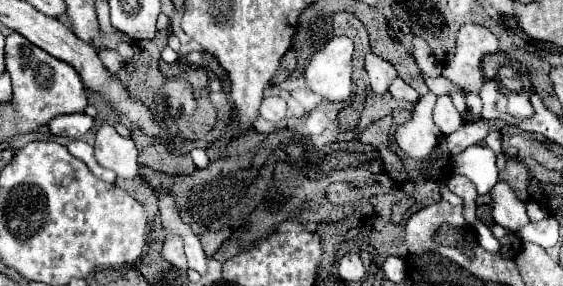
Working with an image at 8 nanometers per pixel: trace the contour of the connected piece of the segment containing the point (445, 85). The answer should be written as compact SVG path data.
M425 78L425 82L427 82L427 86L429 86L429 90L431 92L435 92L437 96L441 96L441 94L451 94L451 92L459 92L461 96L469 96L471 92L467 92L467 90L463 90L459 84L453 84L451 80L447 80L447 78L437 78L437 80L433 80L433 78Z

